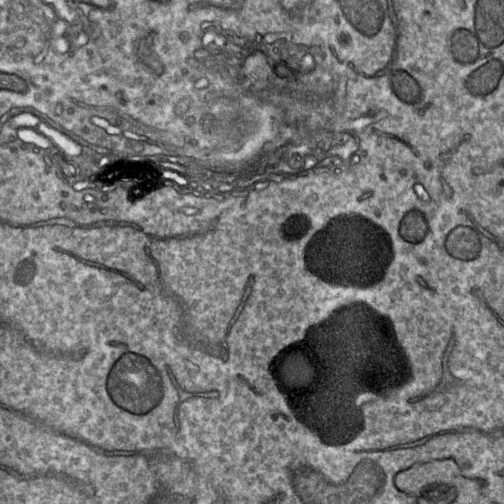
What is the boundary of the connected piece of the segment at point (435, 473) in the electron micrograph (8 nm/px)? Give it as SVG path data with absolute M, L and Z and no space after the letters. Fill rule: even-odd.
M453 459L433 460L414 464L410 468L400 471L394 478L394 484L399 491L411 495L424 494L424 490L429 486L443 486L445 484L450 487L439 489L449 489L453 487L458 490L461 475L460 469Z

